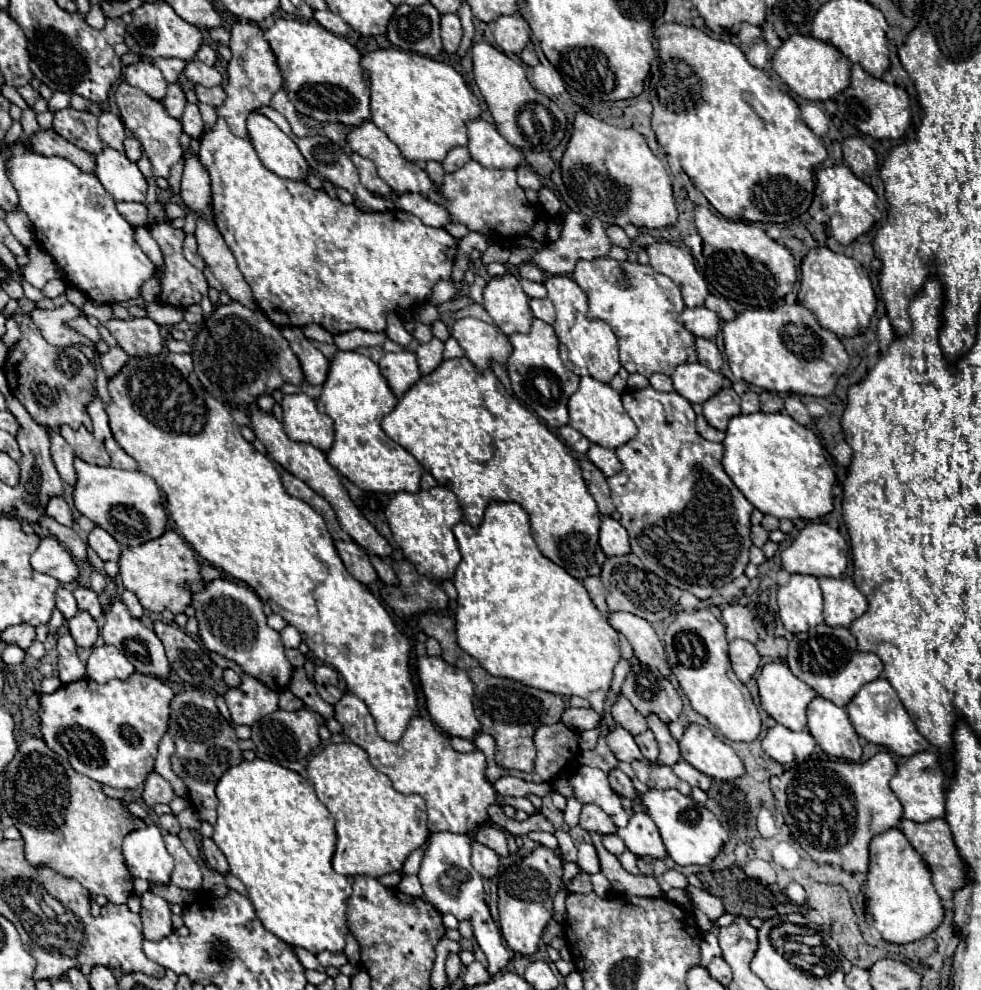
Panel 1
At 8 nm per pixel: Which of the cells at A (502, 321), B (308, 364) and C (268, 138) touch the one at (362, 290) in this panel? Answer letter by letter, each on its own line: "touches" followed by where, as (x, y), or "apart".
A: apart
B: touches (293, 326)
C: touches (270, 169)

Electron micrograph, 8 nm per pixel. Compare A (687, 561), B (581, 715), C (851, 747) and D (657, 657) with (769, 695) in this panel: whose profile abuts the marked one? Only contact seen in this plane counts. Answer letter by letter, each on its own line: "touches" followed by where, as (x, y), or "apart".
A: apart
B: apart
C: touches (806, 711)
D: apart

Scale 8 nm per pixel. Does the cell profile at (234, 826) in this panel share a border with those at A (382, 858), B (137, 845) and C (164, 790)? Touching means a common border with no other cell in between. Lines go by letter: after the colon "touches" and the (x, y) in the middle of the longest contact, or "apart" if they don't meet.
A: touches (335, 833)
B: apart
C: apart

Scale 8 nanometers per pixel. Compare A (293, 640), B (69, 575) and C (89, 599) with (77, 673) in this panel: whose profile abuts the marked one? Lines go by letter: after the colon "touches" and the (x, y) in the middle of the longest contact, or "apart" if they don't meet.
A: apart
B: apart
C: apart

